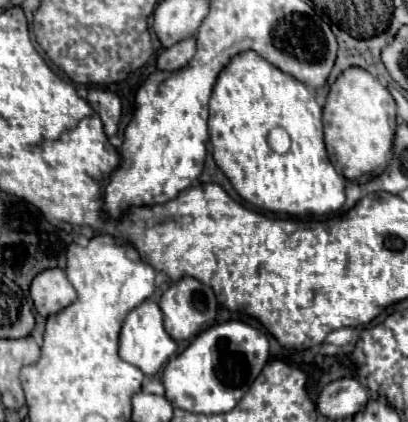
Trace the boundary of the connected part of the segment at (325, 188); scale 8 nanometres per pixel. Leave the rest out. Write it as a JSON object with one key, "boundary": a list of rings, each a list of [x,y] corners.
{"boundary":[[[245,51],[231,57],[219,73],[209,99],[209,137],[213,159],[219,169],[227,175],[235,191],[261,211],[295,217],[319,217],[337,213],[345,203],[345,177],[335,171],[327,157],[321,107],[317,105],[313,93],[297,79],[259,57],[255,51]]]}

